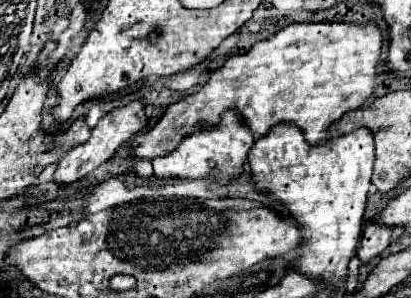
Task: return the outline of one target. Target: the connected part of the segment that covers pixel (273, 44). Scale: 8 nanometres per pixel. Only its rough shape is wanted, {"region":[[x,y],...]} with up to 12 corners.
{"region":[[292,23],[128,147],[156,159],[236,109],[310,145],[372,101],[374,23]]}

